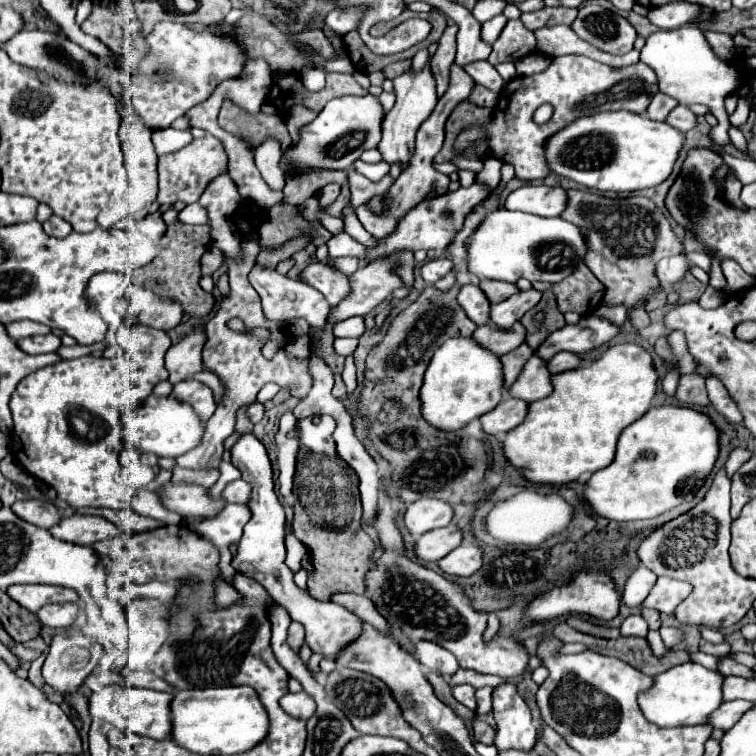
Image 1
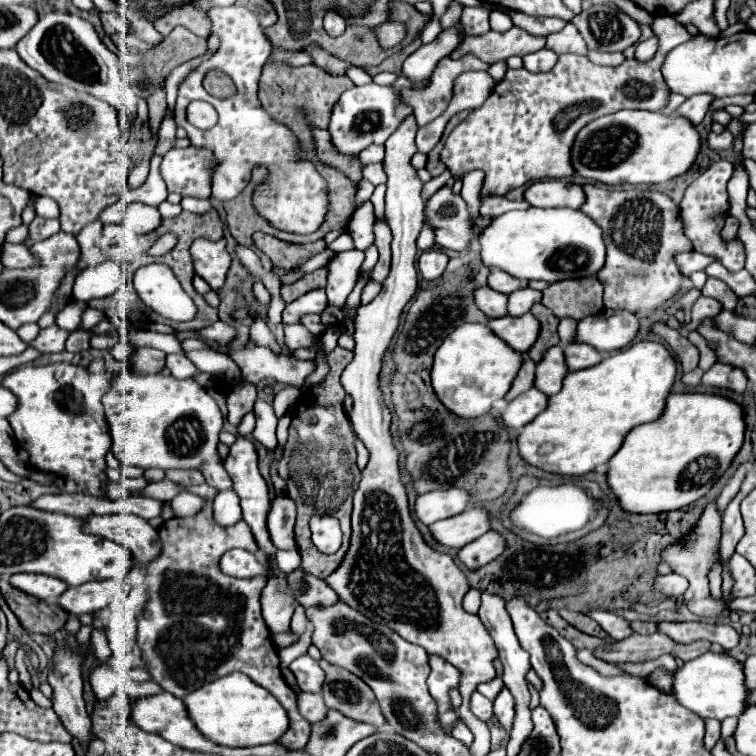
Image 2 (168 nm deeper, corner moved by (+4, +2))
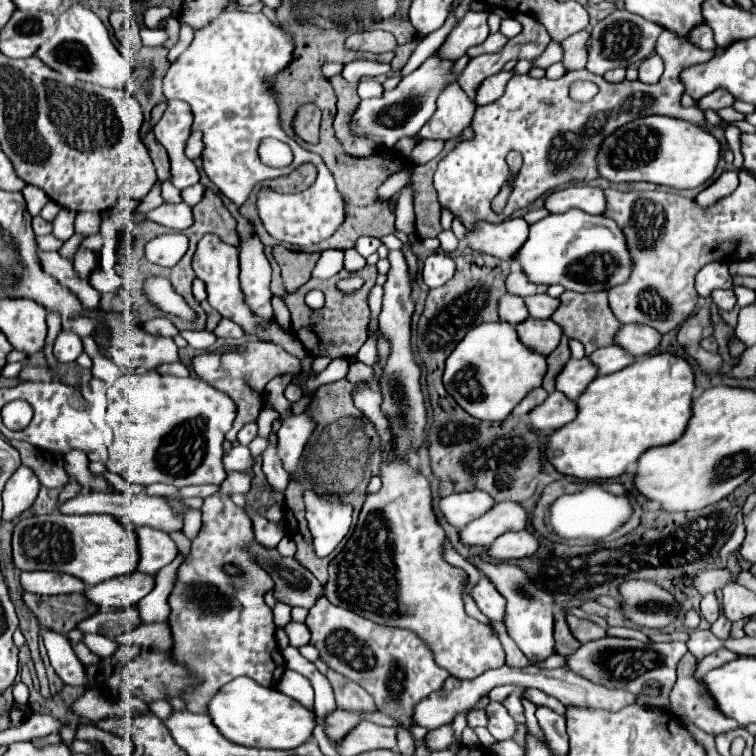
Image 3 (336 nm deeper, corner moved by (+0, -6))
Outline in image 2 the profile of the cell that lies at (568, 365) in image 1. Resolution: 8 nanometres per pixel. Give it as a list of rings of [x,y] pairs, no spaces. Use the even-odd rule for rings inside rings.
[[[567,344],[563,348],[565,354],[565,364],[569,370],[581,370],[581,368],[589,368],[593,364],[597,364],[603,354],[599,354],[595,348],[589,348],[587,344]]]

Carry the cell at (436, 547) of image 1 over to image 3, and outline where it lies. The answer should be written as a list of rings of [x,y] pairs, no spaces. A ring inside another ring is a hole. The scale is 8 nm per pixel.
[[[499,502],[485,516],[469,522],[461,530],[461,542],[467,546],[489,546],[497,536],[527,526],[527,512],[519,502]]]

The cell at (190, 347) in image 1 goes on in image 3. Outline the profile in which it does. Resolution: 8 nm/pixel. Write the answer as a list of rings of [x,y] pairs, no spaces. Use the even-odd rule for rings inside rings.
[[[173,362],[173,364],[161,364],[157,366],[159,374],[173,374],[173,376],[189,376],[189,368],[181,362]]]

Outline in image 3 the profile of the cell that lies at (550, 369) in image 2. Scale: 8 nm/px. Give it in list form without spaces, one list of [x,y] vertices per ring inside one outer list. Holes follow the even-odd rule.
[[[587,356],[581,360],[571,358],[557,376],[557,390],[565,392],[565,396],[569,396],[571,400],[577,400],[597,374],[597,366]]]

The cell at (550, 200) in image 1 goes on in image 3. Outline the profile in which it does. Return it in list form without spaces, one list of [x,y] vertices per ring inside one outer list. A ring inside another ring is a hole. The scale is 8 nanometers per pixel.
[[[567,186],[547,196],[545,208],[549,212],[567,212],[571,208],[579,208],[587,214],[603,214],[605,194],[601,188],[593,186]]]

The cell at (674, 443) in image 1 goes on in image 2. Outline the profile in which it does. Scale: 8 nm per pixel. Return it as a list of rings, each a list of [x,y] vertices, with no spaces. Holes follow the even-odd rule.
[[[669,394],[665,410],[653,422],[635,426],[609,460],[607,484],[631,514],[659,514],[683,508],[707,494],[743,444],[743,410],[715,394]]]

